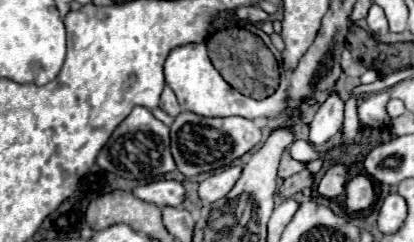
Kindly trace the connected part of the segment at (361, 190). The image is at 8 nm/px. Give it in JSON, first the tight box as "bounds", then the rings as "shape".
{"bounds":[345,174,375,214],"shape":[[[357,174],[357,176],[347,180],[347,184],[345,184],[345,208],[349,214],[367,210],[373,204],[373,200],[375,200],[375,188],[367,176]]]}

